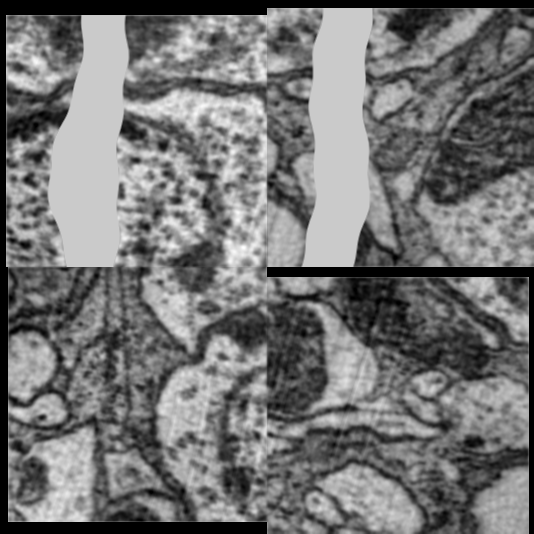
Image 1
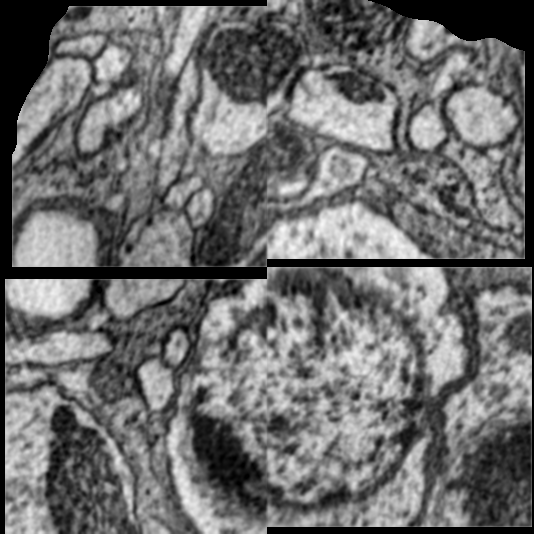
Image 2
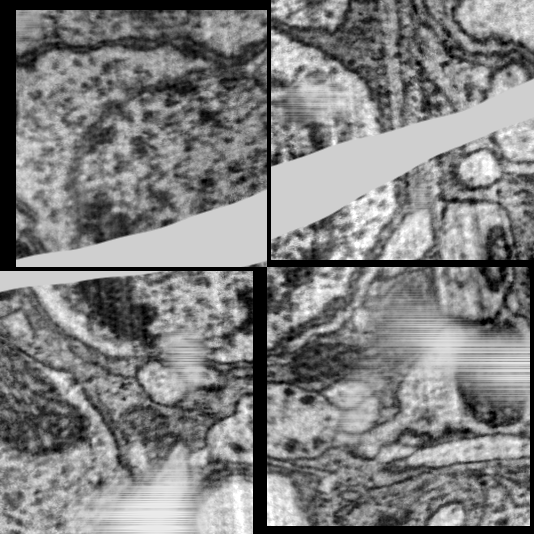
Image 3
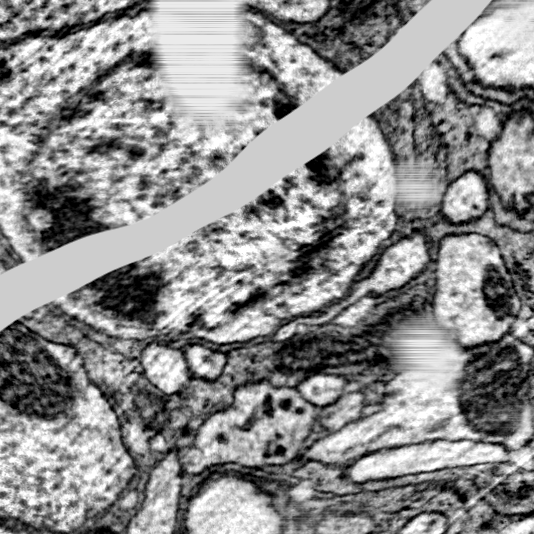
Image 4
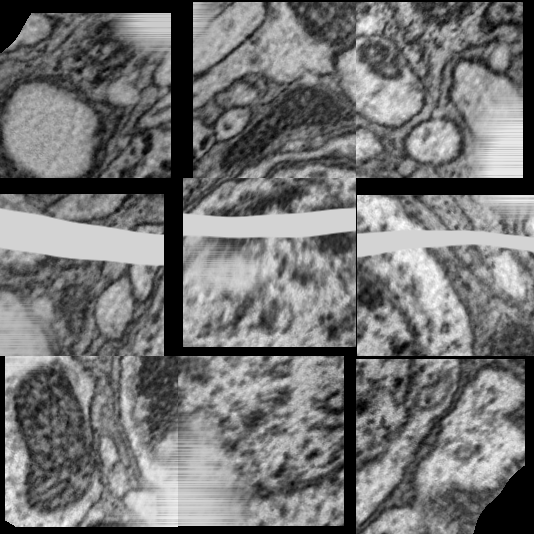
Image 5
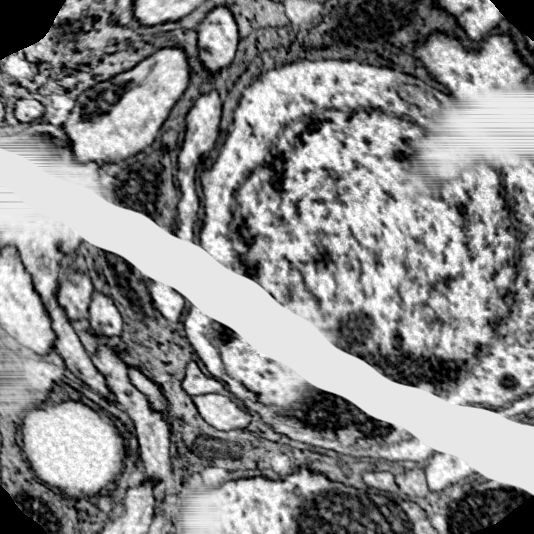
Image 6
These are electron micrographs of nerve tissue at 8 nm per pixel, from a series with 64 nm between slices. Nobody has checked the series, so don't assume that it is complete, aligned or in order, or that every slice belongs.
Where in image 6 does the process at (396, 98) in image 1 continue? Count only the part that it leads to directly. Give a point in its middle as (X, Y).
(218, 410)

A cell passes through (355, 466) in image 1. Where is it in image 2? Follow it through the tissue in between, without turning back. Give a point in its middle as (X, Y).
(109, 113)

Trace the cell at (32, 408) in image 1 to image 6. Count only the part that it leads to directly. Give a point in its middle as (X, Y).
(218, 40)

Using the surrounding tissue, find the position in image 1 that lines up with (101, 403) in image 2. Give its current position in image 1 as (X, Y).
(419, 149)

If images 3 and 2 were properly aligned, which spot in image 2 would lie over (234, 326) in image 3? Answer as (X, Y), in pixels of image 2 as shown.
(237, 331)

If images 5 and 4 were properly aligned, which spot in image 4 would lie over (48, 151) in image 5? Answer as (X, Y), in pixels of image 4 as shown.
(219, 521)

